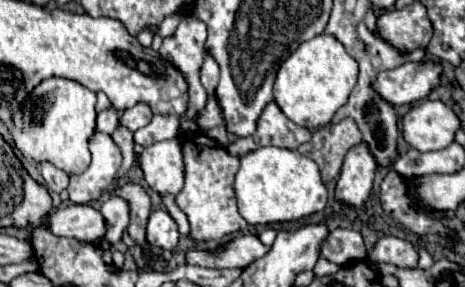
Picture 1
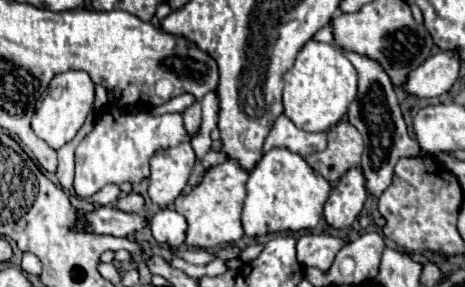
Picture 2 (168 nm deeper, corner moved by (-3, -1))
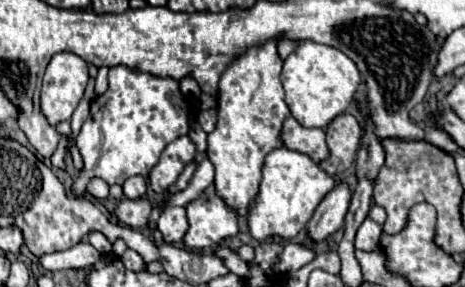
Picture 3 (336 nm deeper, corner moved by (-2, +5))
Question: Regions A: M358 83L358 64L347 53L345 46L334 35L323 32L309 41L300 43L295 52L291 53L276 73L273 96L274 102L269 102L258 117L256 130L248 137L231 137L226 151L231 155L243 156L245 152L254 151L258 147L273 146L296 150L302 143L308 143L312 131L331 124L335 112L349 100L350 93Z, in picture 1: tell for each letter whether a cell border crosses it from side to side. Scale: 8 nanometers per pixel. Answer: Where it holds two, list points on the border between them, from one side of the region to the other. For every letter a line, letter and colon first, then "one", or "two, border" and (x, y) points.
A: two, border (274, 101), (288, 118), (311, 132)

